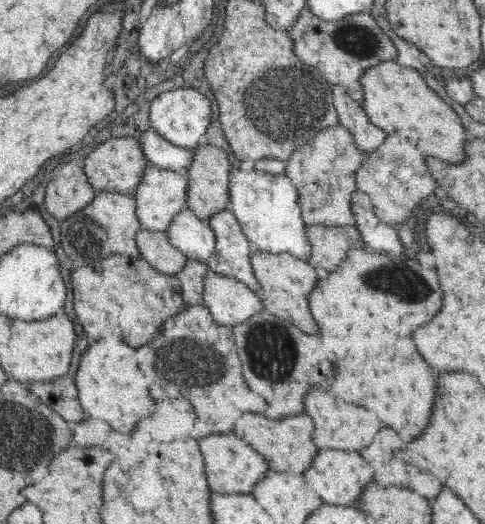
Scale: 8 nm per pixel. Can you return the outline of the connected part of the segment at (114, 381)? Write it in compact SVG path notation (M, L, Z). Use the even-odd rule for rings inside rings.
M114 342L108 346L106 344L90 346L82 355L74 381L78 391L78 401L90 414L90 418L106 420L114 430L122 428L122 432L126 430L132 432L136 424L142 418L150 416L154 410L154 400L148 394L144 374L140 372L136 356L132 348L128 348L122 342Z

